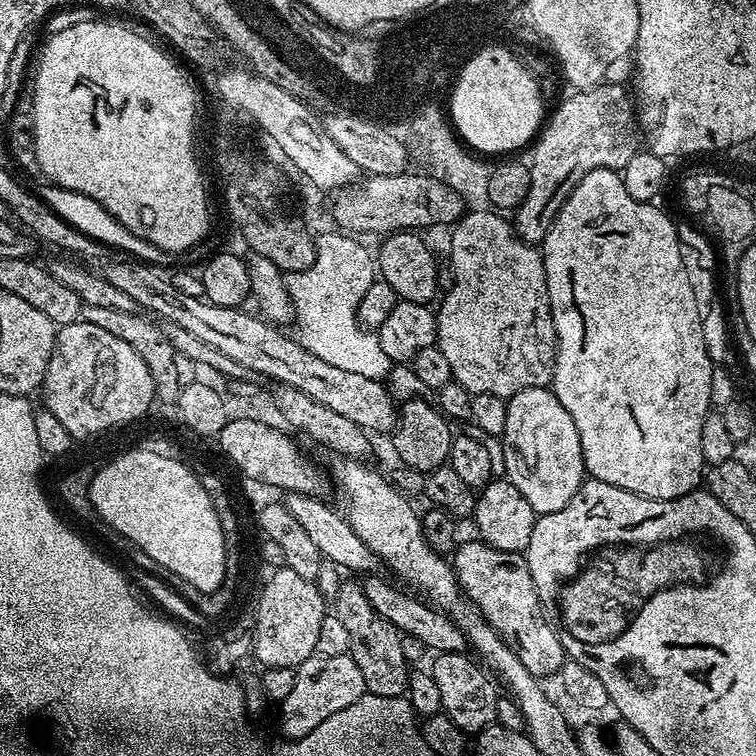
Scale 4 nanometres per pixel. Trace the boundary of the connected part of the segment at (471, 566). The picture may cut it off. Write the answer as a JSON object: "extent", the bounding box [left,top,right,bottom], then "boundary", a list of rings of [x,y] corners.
{"extent":[450,538,566,678],"boundary":[[[479,538],[463,544],[455,549],[450,560],[461,593],[486,623],[510,645],[514,654],[518,654],[522,666],[526,666],[530,674],[537,678],[555,677],[564,664],[566,653],[559,631],[534,590],[534,582],[523,555],[492,548]]]}

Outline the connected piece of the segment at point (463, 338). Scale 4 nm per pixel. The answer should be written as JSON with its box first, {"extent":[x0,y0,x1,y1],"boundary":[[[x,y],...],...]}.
{"extent":[435,210,556,398],"boundary":[[[472,210],[456,221],[452,232],[452,285],[448,293],[439,301],[440,312],[435,313],[436,317],[436,344],[446,354],[446,362],[450,362],[452,380],[462,385],[471,394],[494,394],[507,398],[518,390],[527,388],[543,388],[551,385],[552,371],[556,361],[556,331],[554,330],[554,318],[552,307],[548,297],[546,286],[546,274],[544,273],[544,257],[533,245],[527,244],[525,240],[516,235],[516,229],[511,223],[503,220],[501,213],[496,210]]]}

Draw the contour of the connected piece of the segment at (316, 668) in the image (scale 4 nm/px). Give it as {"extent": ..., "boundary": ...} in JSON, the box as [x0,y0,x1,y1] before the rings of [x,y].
{"extent":[279,654,366,738],"boundary":[[[314,654],[306,658],[296,668],[294,687],[286,698],[279,701],[280,728],[285,737],[299,738],[310,734],[314,726],[322,726],[330,714],[338,714],[348,704],[353,704],[366,694],[362,670],[358,670],[358,662],[347,654],[342,656],[322,656]]]}

